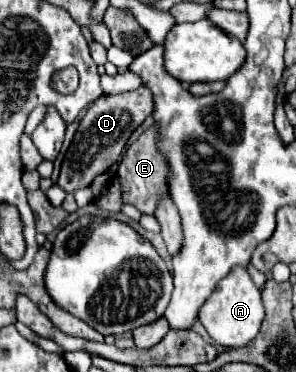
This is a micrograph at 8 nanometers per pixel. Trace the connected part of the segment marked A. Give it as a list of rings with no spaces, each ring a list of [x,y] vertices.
[[[234,268],[230,276],[222,278],[208,298],[208,302],[200,310],[200,322],[212,340],[226,348],[242,348],[250,344],[260,332],[260,324],[264,320],[264,306],[260,300],[260,290],[254,286],[246,268]]]

